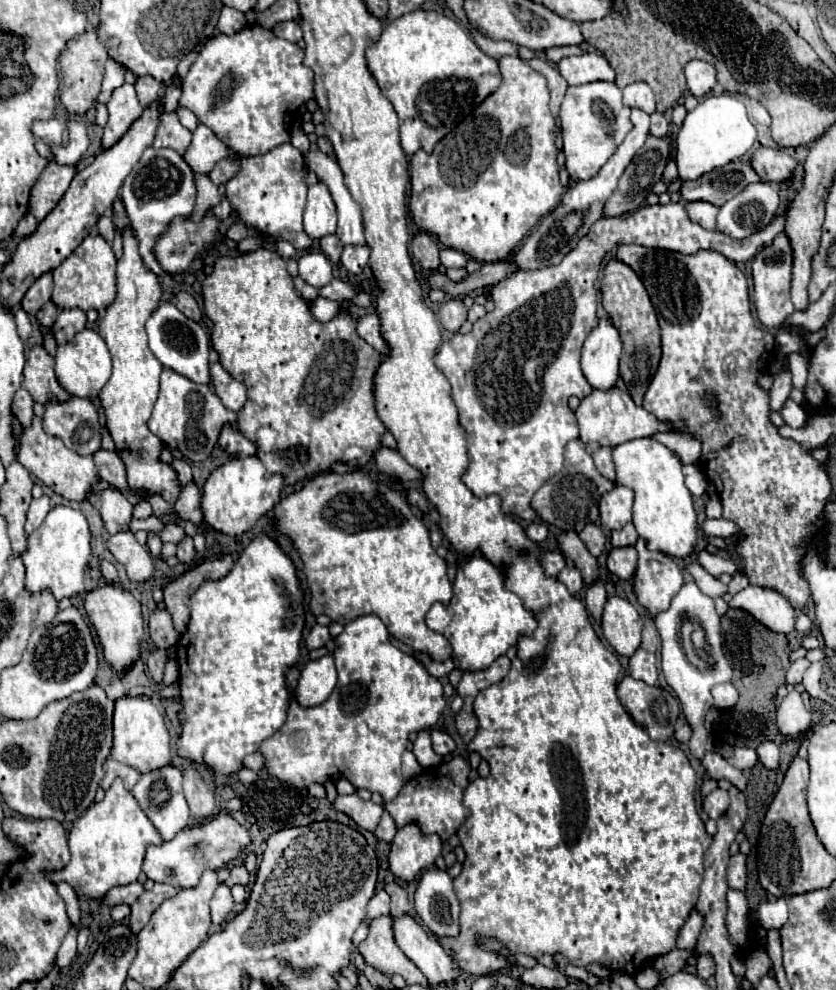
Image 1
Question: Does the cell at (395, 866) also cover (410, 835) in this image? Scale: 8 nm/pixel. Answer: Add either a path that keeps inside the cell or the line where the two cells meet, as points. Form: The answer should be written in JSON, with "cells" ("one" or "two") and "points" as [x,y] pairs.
{"cells":"one","points":[[408,850]]}

